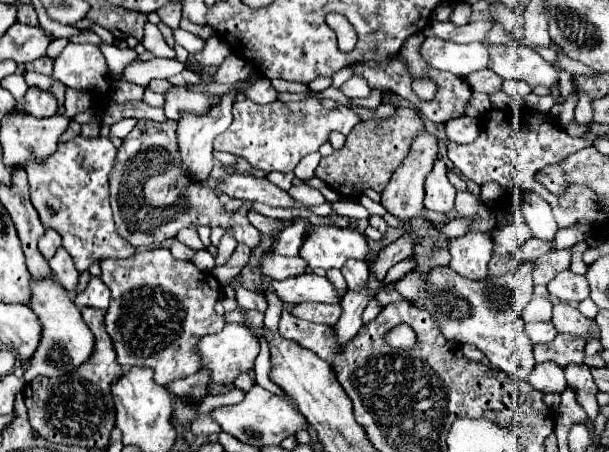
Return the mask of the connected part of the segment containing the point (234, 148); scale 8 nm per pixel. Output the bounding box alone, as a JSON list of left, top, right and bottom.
[214,98,362,172]

